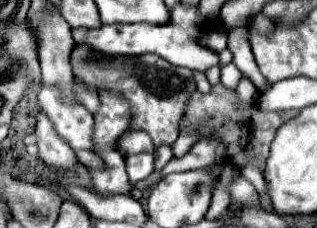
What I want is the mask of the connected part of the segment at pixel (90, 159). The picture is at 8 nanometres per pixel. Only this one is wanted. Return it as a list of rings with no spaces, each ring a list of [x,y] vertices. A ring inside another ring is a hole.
[[[75,151],[78,161],[90,168],[103,168],[104,163],[102,159],[95,153],[91,151]]]

